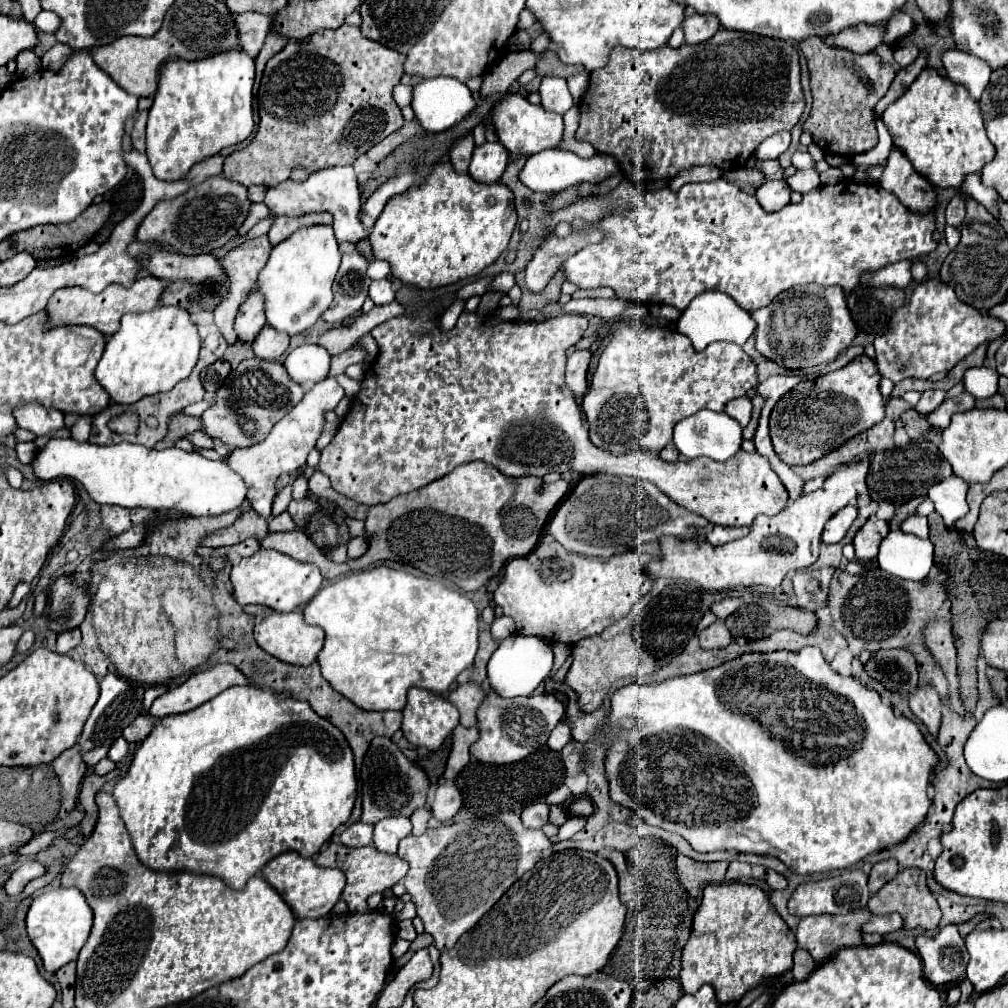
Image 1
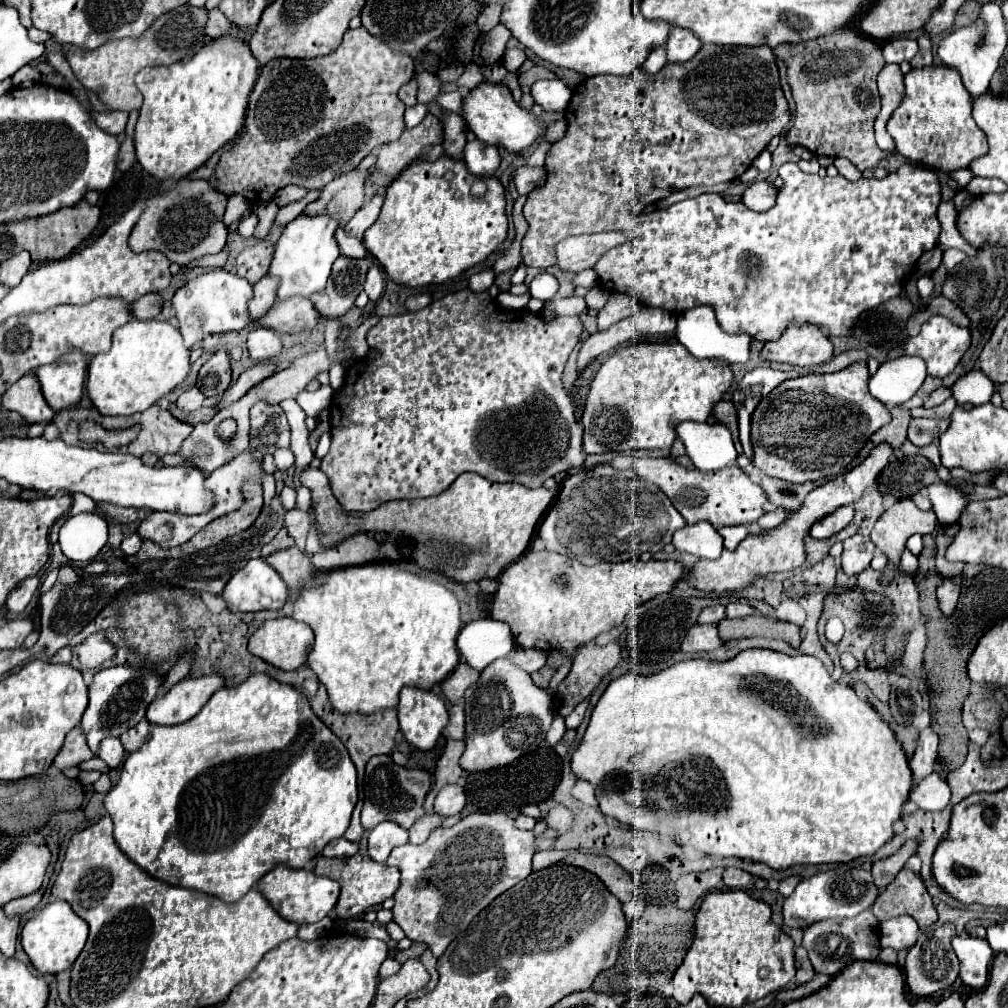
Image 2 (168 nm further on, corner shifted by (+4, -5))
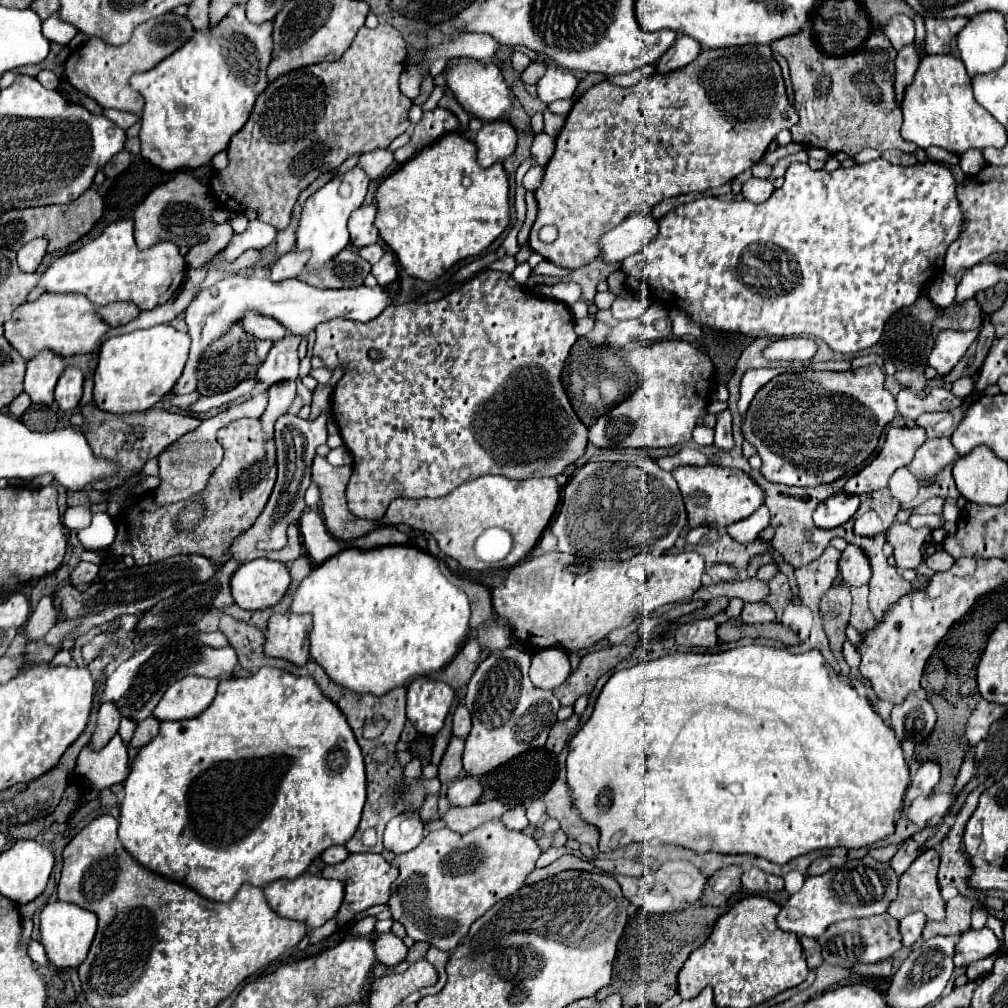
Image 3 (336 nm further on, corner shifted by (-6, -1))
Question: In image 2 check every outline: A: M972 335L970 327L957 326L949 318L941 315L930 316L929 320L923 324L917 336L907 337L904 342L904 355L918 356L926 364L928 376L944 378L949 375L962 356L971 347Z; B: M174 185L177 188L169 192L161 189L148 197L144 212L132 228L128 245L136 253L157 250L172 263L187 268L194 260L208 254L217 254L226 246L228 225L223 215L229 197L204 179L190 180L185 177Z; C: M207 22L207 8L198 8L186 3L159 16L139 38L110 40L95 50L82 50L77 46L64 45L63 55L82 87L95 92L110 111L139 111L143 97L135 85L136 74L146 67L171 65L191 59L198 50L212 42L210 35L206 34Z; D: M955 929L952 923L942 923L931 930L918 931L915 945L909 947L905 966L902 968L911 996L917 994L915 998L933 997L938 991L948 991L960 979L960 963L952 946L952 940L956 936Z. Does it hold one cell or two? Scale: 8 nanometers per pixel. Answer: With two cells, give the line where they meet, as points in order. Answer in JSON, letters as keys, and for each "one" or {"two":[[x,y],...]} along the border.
{"A":"one","B":"one","C":"one","D":"one"}

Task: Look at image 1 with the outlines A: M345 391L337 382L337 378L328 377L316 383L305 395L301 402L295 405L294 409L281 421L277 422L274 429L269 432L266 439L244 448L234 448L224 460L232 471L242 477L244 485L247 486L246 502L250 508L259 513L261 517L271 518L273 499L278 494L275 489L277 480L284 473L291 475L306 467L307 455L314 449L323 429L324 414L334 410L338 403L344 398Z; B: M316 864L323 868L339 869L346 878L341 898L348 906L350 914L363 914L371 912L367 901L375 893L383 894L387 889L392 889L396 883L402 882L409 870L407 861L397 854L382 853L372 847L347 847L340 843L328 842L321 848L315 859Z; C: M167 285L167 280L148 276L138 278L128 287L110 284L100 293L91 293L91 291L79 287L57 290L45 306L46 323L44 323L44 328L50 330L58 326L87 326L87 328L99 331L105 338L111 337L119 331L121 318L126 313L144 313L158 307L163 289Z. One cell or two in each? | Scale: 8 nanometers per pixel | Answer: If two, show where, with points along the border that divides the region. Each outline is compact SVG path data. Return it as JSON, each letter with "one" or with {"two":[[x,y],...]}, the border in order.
{"A":"one","B":"one","C":"one"}

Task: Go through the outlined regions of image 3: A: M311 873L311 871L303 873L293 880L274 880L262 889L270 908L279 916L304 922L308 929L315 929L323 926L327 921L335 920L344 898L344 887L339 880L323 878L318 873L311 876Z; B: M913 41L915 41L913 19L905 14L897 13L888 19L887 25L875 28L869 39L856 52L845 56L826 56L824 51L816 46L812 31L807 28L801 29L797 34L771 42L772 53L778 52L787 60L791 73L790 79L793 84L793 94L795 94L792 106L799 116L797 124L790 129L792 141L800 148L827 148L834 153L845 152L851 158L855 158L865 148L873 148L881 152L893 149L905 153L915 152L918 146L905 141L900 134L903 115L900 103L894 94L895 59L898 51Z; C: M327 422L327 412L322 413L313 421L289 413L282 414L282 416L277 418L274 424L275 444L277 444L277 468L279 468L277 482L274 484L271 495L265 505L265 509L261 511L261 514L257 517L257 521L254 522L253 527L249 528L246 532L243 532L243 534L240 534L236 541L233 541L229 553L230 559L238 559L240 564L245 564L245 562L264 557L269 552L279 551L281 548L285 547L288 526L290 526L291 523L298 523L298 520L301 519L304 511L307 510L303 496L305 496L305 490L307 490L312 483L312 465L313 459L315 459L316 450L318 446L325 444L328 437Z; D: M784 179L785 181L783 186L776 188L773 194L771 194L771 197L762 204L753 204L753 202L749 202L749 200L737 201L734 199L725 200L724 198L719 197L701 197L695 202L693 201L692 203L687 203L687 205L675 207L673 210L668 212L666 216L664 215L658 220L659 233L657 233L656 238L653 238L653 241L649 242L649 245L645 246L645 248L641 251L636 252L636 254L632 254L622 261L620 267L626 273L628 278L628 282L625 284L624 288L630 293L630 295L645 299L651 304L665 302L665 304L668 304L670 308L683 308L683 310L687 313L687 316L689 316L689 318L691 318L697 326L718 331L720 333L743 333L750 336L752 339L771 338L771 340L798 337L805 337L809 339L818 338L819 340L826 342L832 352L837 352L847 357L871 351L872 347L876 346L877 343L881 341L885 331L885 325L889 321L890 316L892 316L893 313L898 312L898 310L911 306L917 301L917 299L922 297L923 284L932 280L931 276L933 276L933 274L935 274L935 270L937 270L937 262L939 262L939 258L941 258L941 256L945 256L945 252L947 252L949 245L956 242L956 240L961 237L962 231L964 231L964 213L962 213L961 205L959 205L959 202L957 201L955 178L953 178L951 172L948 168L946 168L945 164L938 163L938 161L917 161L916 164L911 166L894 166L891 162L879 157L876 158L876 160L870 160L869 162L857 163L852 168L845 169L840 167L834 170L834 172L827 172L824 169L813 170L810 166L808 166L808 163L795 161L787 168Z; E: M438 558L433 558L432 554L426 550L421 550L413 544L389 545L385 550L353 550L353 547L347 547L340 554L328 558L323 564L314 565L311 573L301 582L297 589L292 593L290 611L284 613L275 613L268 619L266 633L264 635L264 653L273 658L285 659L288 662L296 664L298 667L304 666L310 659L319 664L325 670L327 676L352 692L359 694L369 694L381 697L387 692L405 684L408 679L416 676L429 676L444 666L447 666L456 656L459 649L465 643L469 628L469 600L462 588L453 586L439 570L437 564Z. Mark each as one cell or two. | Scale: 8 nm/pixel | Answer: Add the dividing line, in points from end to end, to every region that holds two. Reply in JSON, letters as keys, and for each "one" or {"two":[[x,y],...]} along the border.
{"A":"one","B":{"two":[[881,28],[890,44],[897,51]]},"C":"one","D":"one","E":{"two":[[289,611],[307,612],[311,617],[311,626],[306,643],[310,658]]}}

